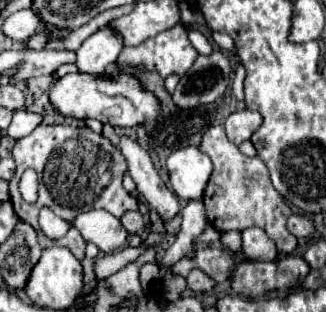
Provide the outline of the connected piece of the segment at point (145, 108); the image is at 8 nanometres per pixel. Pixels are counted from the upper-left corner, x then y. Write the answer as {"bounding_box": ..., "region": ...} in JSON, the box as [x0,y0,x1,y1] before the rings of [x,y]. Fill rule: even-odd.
{"bounding_box":[50,73,160,127],"region":[[[86,73],[64,75],[52,85],[50,103],[54,111],[58,111],[64,117],[98,119],[100,123],[110,123],[112,127],[136,127],[154,119],[160,111],[158,99],[152,93],[144,91],[140,83],[126,73],[120,73],[114,79],[108,79],[104,75],[102,77],[86,75]]]}

